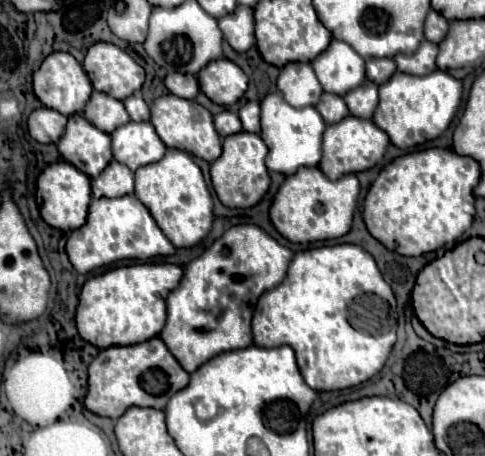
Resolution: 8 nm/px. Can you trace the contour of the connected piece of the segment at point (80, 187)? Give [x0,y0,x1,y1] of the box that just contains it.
[36,160,92,232]

